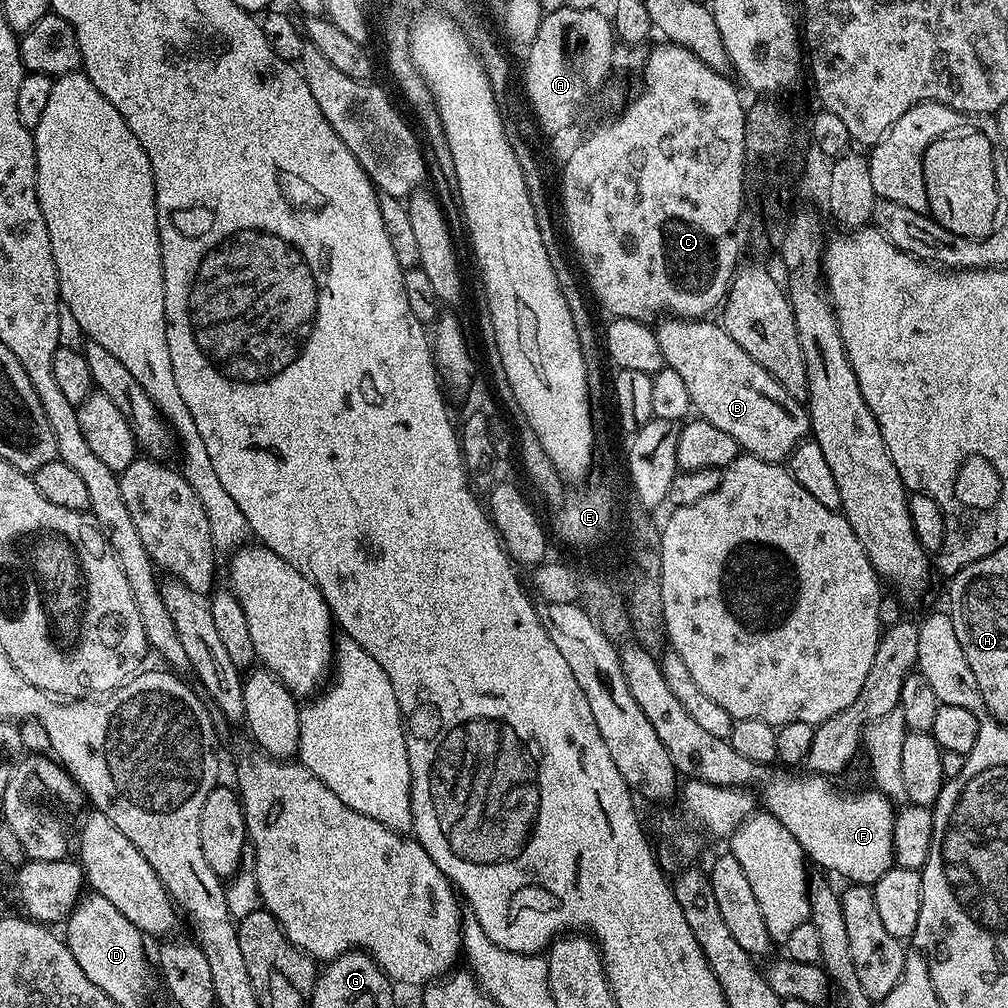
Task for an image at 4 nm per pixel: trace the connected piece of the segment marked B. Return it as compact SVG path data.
M664 318L659 321L660 325L655 325L654 331L658 338L658 346L662 346L662 354L667 367L672 368L675 373L682 378L683 385L686 386L689 394L689 402L694 409L695 415L699 419L710 422L710 426L718 426L718 430L730 434L730 438L734 438L734 442L738 442L738 446L747 455L765 460L771 464L780 464L787 461L792 452L799 446L803 440L809 439L812 431L812 423L808 417L807 407L801 401L795 400L790 394L786 394L786 390L782 390L782 386L778 386L778 382L774 382L774 378L770 378L770 374L762 366L758 366L758 362L754 362L754 358L750 358L750 354L746 354L746 350L742 350L742 346L738 346L738 342L734 342L734 338L730 338L730 334L719 323L711 324L708 318Z

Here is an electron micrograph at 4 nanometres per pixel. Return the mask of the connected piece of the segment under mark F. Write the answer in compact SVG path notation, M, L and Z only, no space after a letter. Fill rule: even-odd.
M631 643L632 644L626 645L624 649L621 647L618 652L620 655L622 674L626 678L626 686L630 686L630 694L634 694L634 702L638 702L638 706L642 706L642 714L646 714L646 718L650 720L650 726L654 726L655 733L658 734L659 740L662 741L662 746L666 746L666 752L670 754L670 760L674 762L676 771L681 777L687 778L688 780L710 782L714 786L734 786L735 788L747 786L755 790L758 793L759 803L763 805L774 818L778 818L778 822L782 822L782 826L786 826L786 830L790 830L790 834L794 834L798 846L802 846L805 857L807 857L813 865L816 863L817 866L820 867L817 869L823 870L825 873L833 874L832 872L837 872L837 874L844 879L844 882L848 884L867 884L871 886L878 882L878 878L882 878L882 874L886 874L886 870L890 870L894 867L894 822L896 821L897 809L894 807L892 800L877 790L870 790L870 792L839 792L839 790L832 785L834 783L829 777L819 774L803 774L804 776L799 776L799 774L796 773L799 771L796 770L780 770L784 772L775 772L777 770L775 767L767 764L755 764L754 762L750 762L750 758L742 758L742 754L738 754L738 750L734 750L734 746L729 744L725 737L719 736L718 734L709 734L699 722L694 722L694 718L690 718L690 710L686 710L686 706L682 706L682 702L678 702L677 696L670 691L670 686L666 686L666 678L660 669L660 660L657 659L657 657L652 657L651 654L644 649L647 647L645 647L643 643Z

